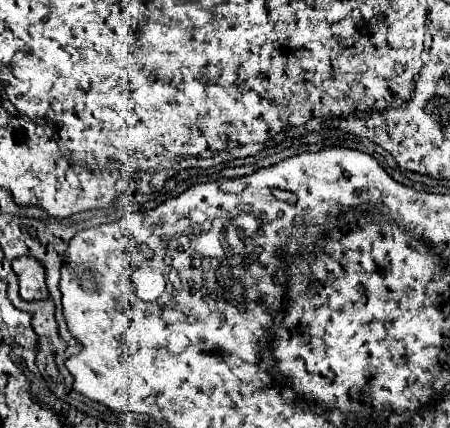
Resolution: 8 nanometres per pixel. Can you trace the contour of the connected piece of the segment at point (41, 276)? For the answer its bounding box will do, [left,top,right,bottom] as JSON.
[13,258,49,302]

